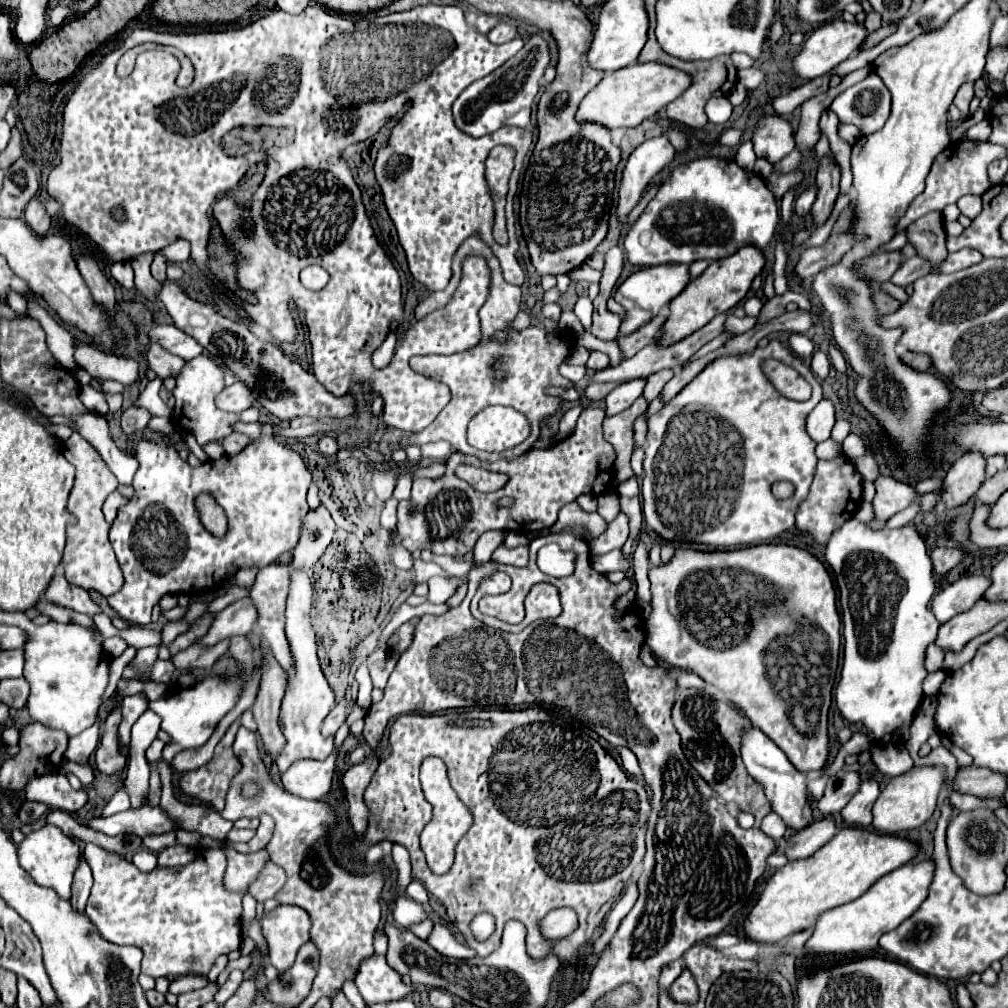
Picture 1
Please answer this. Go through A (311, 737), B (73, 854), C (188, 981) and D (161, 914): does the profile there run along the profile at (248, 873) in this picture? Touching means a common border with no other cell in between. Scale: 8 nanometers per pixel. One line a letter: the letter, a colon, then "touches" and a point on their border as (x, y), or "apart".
A: apart
B: apart
C: apart
D: touches (224, 874)

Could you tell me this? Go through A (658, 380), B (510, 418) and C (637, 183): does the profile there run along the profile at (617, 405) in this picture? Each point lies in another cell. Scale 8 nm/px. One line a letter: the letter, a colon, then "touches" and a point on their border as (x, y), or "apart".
A: touches (644, 386)
B: apart
C: apart

